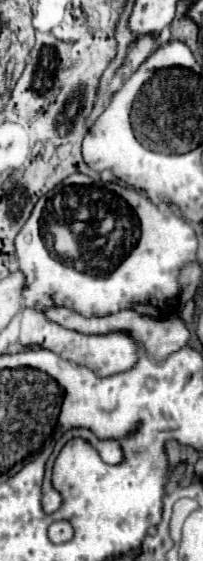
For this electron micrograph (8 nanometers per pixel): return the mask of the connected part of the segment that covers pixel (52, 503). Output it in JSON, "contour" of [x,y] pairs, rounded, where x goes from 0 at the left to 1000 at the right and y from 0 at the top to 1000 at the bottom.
{"contour":[[[246,820],[227,827],[227,848],[217,848],[217,863],[207,863],[207,909],[227,916],[256,916],[305,902],[305,884],[256,866],[256,841],[256,820]]]}

